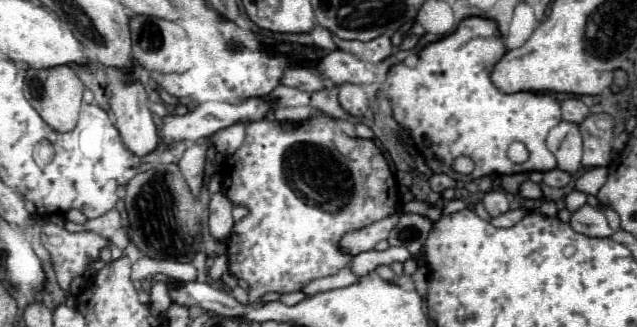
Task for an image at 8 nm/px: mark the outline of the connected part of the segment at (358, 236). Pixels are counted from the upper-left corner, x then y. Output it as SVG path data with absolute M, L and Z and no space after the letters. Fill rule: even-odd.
M397 215L381 219L381 221L365 227L365 229L345 233L345 237L341 237L341 253L357 255L357 253L371 251L381 239L387 239L387 235L395 223L397 223Z

